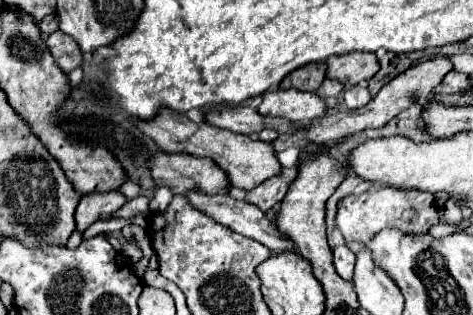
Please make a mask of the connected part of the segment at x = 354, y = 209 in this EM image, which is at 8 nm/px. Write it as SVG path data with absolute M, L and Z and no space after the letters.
M375 188L359 196L349 194L337 204L335 226L347 244L365 244L383 228L399 228L405 234L425 234L433 224L439 224L439 210L429 192L403 192L397 188Z

